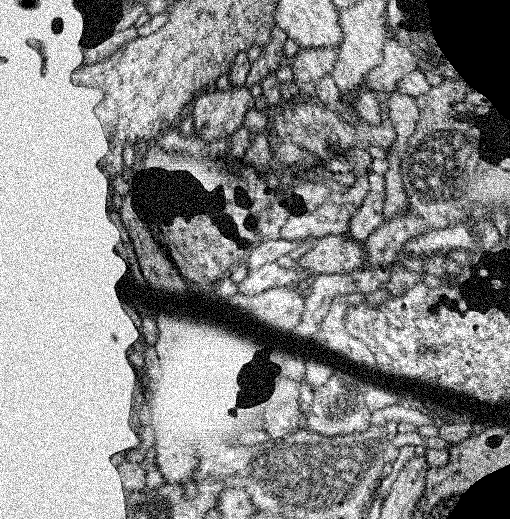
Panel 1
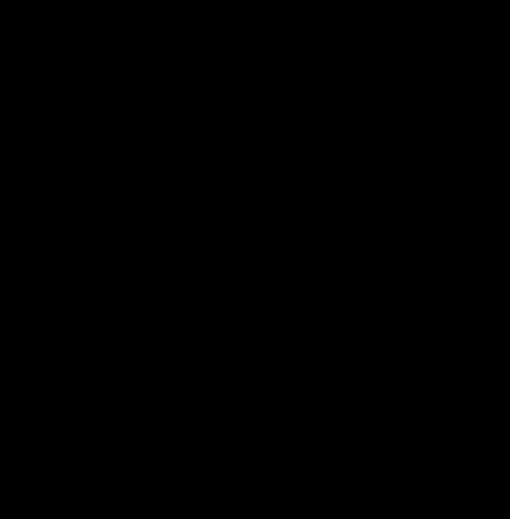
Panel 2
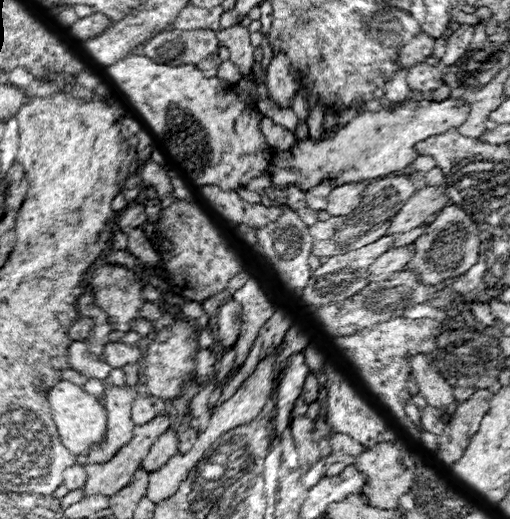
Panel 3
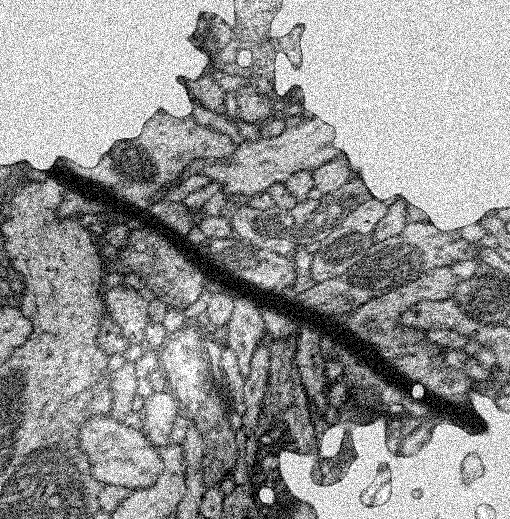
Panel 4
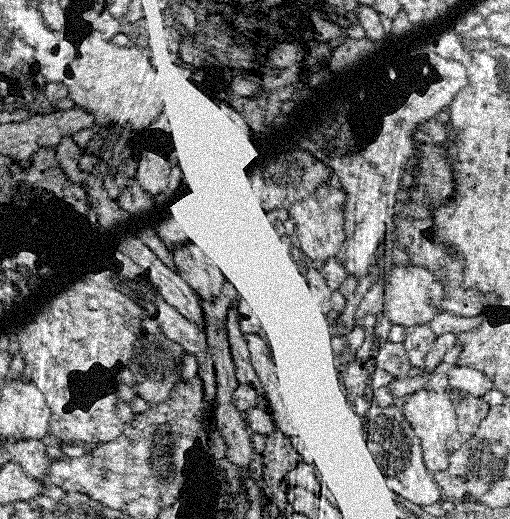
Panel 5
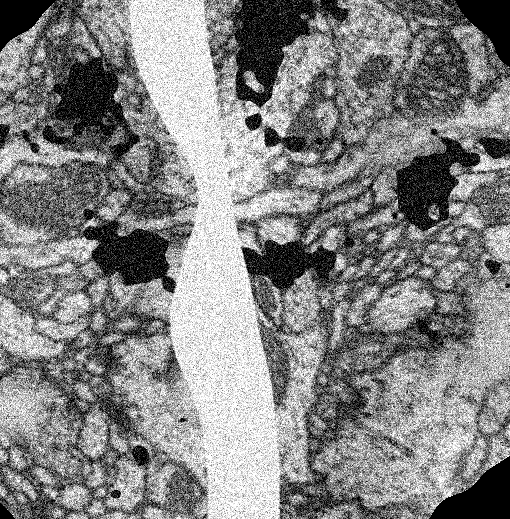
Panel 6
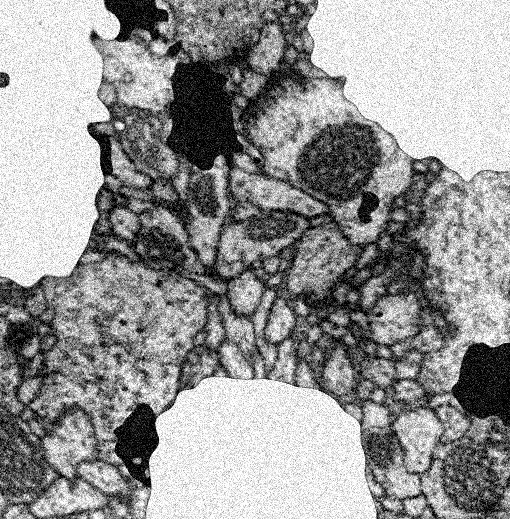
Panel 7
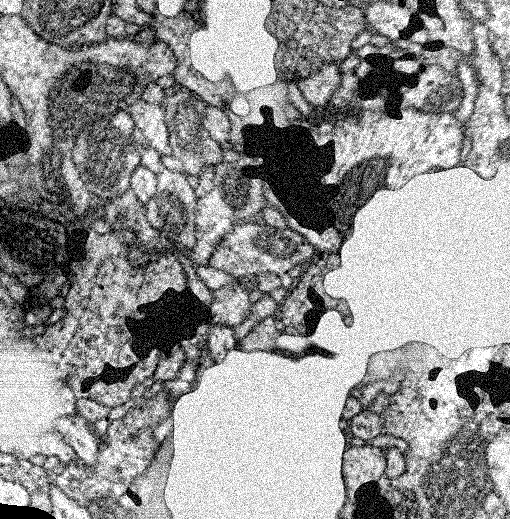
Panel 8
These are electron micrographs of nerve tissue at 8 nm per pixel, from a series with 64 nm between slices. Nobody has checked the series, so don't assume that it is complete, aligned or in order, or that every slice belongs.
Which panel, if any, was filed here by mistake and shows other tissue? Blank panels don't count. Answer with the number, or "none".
none

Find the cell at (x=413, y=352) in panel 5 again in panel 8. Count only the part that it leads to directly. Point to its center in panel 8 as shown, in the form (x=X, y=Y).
(x=381, y=404)

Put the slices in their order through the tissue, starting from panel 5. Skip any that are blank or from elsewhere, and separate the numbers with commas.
5, 6, 7, 8, 3, 1, 4

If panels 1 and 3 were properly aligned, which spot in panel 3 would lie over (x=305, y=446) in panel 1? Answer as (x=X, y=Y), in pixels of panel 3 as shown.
(x=466, y=197)

